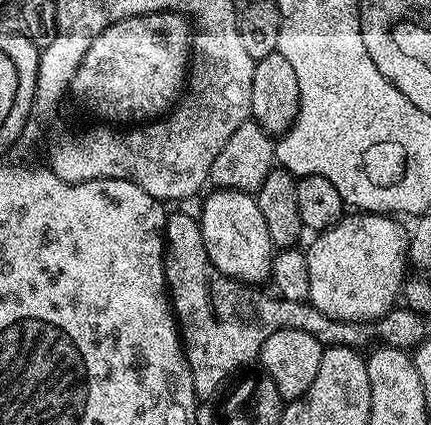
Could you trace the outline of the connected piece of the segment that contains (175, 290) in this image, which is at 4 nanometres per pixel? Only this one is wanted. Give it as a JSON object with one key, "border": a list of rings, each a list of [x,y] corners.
{"border":[[[169,213],[164,219],[164,279],[168,281],[168,297],[176,316],[184,355],[194,380],[194,392],[200,400],[212,397],[215,399],[221,393],[222,384],[227,383],[241,368],[255,363],[259,359],[262,344],[266,344],[266,340],[279,330],[298,328],[302,332],[310,332],[310,336],[314,336],[314,340],[321,342],[325,348],[329,346],[364,348],[372,338],[371,332],[368,331],[371,329],[363,322],[334,320],[326,316],[326,312],[318,312],[318,308],[314,308],[309,301],[286,302],[279,296],[273,296],[271,293],[263,294],[260,291],[263,289],[235,282],[234,279],[218,272],[218,268],[214,268],[206,252],[202,232],[193,215],[191,218],[188,214]]]}

